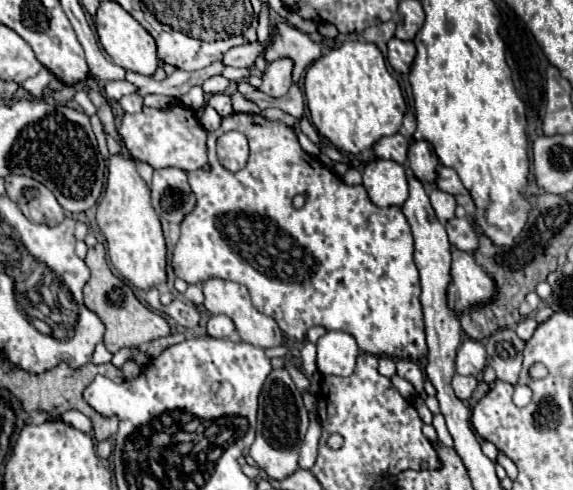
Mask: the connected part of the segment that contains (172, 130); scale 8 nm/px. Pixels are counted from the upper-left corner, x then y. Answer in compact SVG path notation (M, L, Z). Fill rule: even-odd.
M173 104L165 110L143 106L137 114L125 112L119 124L119 136L135 160L147 162L157 170L179 168L183 172L193 172L207 164L207 132L199 124L195 110L183 104Z

